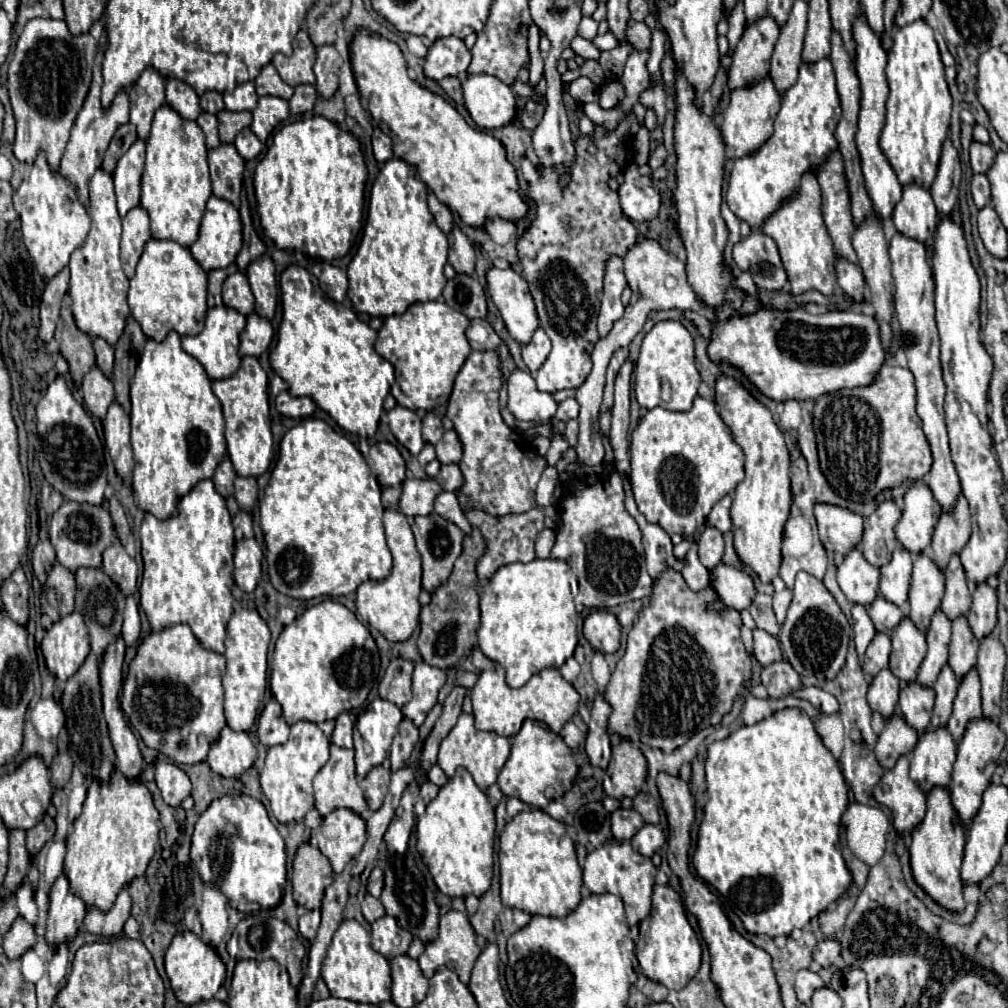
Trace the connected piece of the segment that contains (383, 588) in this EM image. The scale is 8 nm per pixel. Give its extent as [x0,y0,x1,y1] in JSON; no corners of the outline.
[356,510,422,642]

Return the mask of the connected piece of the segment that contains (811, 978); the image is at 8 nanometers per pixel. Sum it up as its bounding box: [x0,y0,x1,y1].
[794,970,824,1004]

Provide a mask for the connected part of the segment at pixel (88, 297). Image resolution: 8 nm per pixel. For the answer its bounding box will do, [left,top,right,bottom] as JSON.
[70,170,130,346]

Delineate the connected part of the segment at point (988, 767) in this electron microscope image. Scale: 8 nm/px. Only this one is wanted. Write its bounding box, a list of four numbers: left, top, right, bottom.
[948,718,1006,826]

